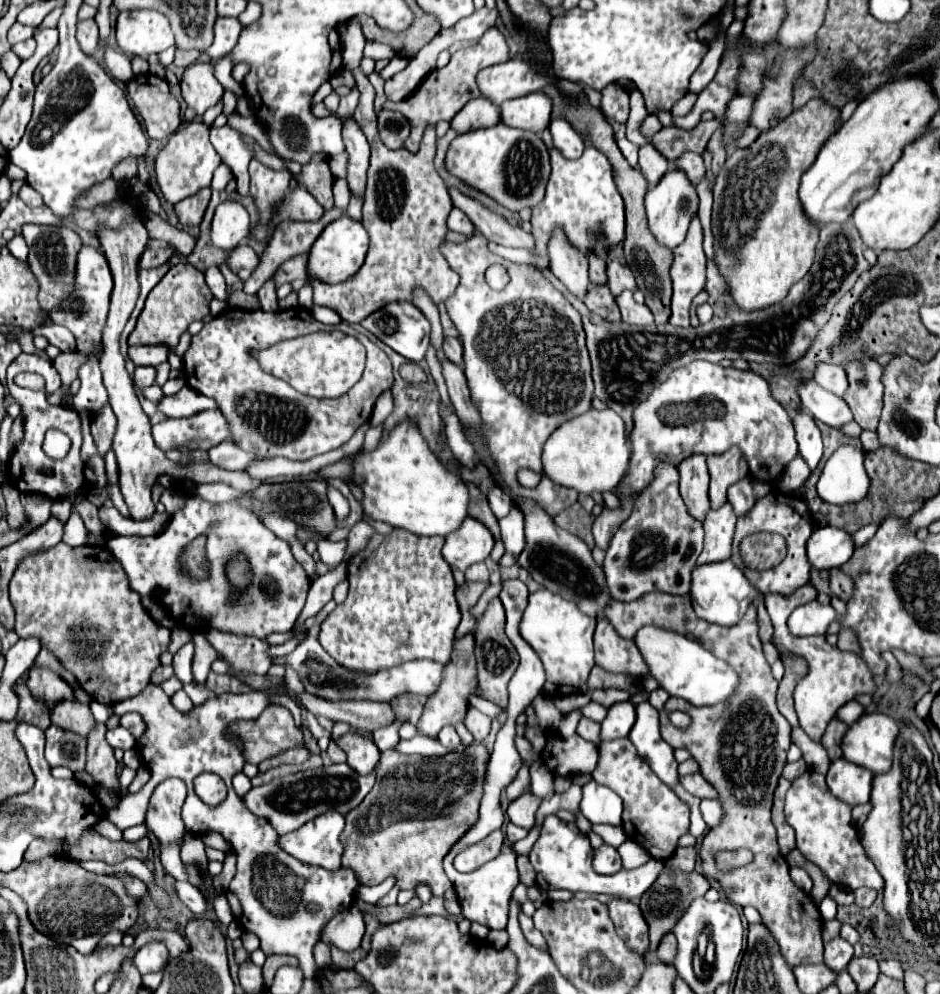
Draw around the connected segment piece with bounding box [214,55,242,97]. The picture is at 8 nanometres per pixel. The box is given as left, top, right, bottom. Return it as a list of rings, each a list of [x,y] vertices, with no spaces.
[[[230,55],[218,59],[218,61],[214,63],[214,77],[216,77],[224,87],[232,89],[232,91],[236,93],[236,97],[240,97],[242,91],[240,91],[240,85],[232,79],[232,67],[234,67],[234,61],[232,61]]]

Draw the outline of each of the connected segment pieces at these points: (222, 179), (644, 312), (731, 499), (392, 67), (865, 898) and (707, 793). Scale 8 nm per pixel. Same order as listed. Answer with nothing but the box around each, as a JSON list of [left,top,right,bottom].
[[212,163,232,191],[616,291,654,325],[728,479,772,517],[380,55,408,81],[854,889,876,907],[680,773,716,799]]

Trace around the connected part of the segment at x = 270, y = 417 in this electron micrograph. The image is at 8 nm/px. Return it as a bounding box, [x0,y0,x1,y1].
[182,307,394,461]

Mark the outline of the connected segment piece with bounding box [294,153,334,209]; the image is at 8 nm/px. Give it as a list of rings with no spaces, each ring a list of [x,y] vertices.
[[[314,153],[312,159],[302,167],[298,175],[294,175],[298,185],[306,187],[310,195],[324,207],[330,209],[334,205],[332,199],[332,183],[334,175],[328,167],[328,157],[324,153]]]

